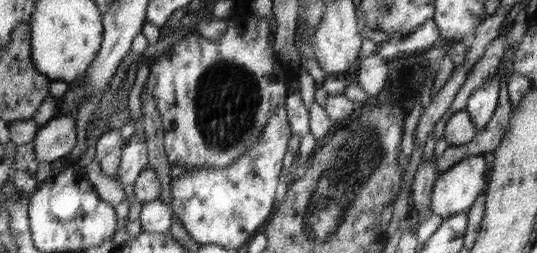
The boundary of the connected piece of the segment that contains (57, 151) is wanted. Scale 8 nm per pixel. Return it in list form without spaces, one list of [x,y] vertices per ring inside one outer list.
[[[62,114],[39,127],[33,138],[33,150],[38,162],[53,161],[70,153],[77,145],[75,121],[71,114]]]

